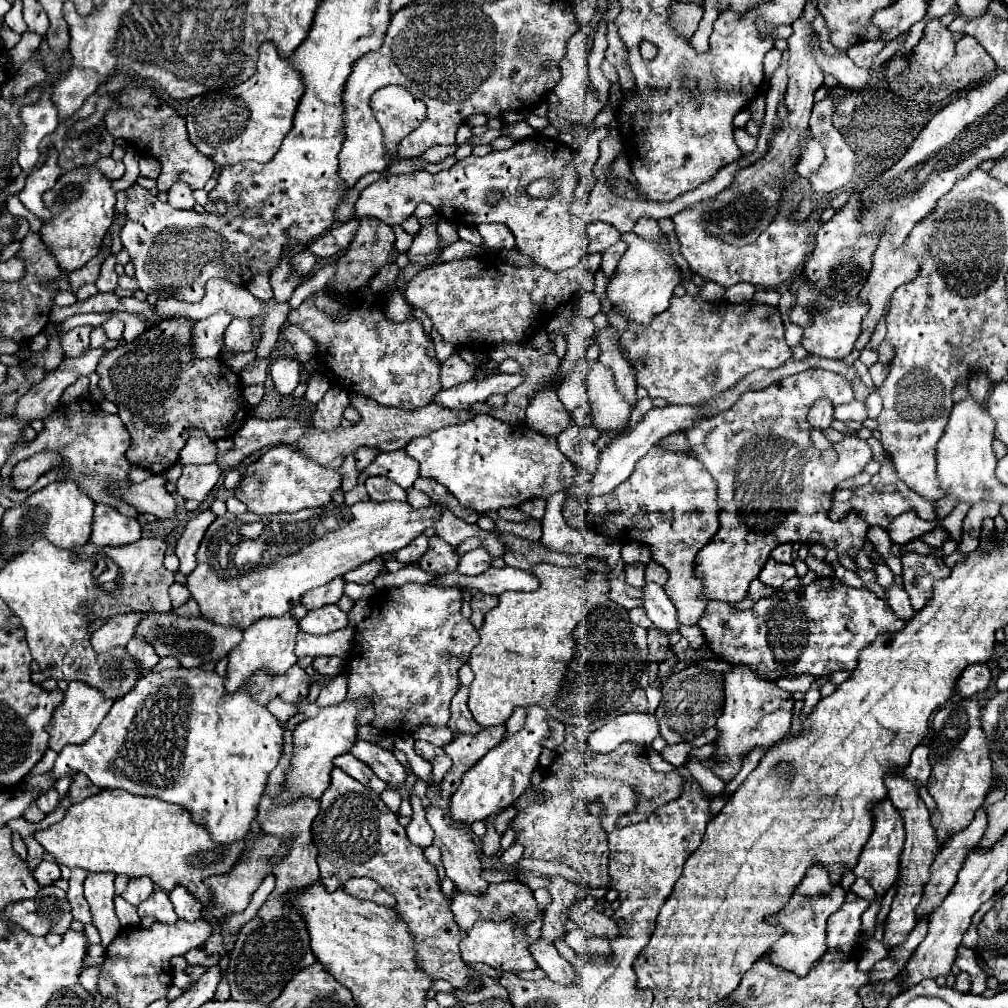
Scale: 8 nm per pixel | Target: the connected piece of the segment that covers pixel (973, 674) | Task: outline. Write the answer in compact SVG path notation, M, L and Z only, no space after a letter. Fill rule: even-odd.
M972 664L958 678L956 692L960 696L974 696L978 692L984 692L988 688L990 680L992 680L992 672L986 664Z

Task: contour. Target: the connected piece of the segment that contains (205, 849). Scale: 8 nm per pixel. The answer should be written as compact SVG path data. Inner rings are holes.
M110 788L70 806L64 820L46 830L38 830L34 838L58 864L70 870L82 868L92 874L114 872L126 874L128 878L148 876L166 892L174 886L186 886L204 906L212 900L204 880L212 874L226 874L232 870L244 848L244 840L228 846L214 844L206 828L194 824L192 816L182 806Z

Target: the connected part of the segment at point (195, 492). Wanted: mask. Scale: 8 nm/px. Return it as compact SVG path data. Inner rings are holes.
M216 462L204 466L196 466L196 464L184 466L184 472L176 482L176 494L182 496L184 500L202 502L218 482L220 474L222 470L220 466L216 466Z

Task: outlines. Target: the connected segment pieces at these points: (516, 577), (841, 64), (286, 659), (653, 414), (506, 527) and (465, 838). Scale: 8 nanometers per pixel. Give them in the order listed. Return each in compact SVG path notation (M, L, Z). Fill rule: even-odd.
M510 566L504 568L488 568L480 576L462 576L458 572L444 574L438 580L438 586L456 586L456 584L468 584L478 588L484 594L494 594L500 596L502 592L508 590L536 590L538 588L538 578L532 572L522 572Z
M814 34L814 38L816 38L816 64L820 66L820 70L824 74L834 76L840 86L850 88L850 90L860 90L866 84L866 80L868 80L868 72L858 68L846 54L838 56L838 58L828 58L822 52L820 40L818 40L816 34Z
M284 614L280 618L262 618L254 622L250 628L246 628L242 642L228 656L228 672L226 672L228 694L244 688L256 670L268 670L268 674L284 674L290 666L294 666L298 660L294 654L296 634L298 622L290 614Z
M670 404L670 406L666 406L666 408L654 408L654 410L650 410L648 414L642 416L642 420L640 420L638 424L634 424L634 426L630 426L626 432L618 434L618 436L610 442L610 446L606 446L606 448L600 452L600 462L598 462L598 468L596 468L594 478L592 478L590 482L582 484L582 486L570 486L570 488L566 490L566 494L572 496L572 498L576 498L576 500L580 502L580 500L586 500L586 498L590 498L590 496L600 496L600 494L612 492L618 484L622 484L624 480L628 480L628 476L634 472L636 462L638 462L642 456L646 456L646 452L648 452L654 444L658 444L658 440L662 440L662 438L668 436L668 434L674 434L674 432L680 432L680 430L690 428L690 426L692 426L696 420L700 420L700 418L704 418L704 416L700 416L694 406L672 406L672 404Z
M490 511L486 514L496 522L496 529L500 532L513 533L531 541L538 541L542 536L541 523L533 518L526 522L515 523L501 519L495 511Z
M430 806L426 810L426 820L434 830L434 842L432 844L440 848L442 862L444 862L444 868L446 868L446 876L456 884L456 890L464 892L464 894L482 894L488 888L488 882L484 878L480 878L482 864L480 864L478 850L476 850L472 836L468 836L468 832L460 826L450 826L448 818L444 816L444 812L440 808Z

